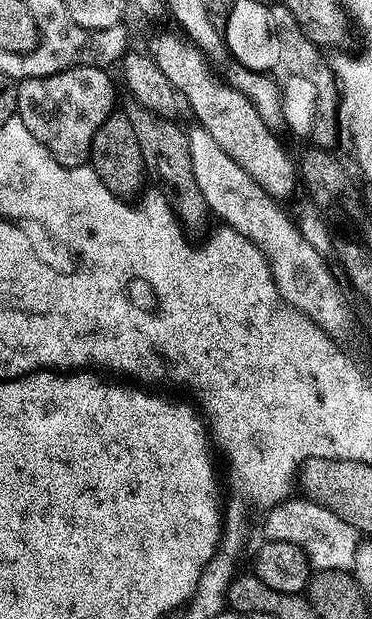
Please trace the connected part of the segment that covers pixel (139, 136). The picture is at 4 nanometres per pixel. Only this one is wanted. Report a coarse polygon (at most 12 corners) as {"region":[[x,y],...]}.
{"region":[[136,98],[122,112],[147,173],[187,225],[204,197],[187,131]]}

